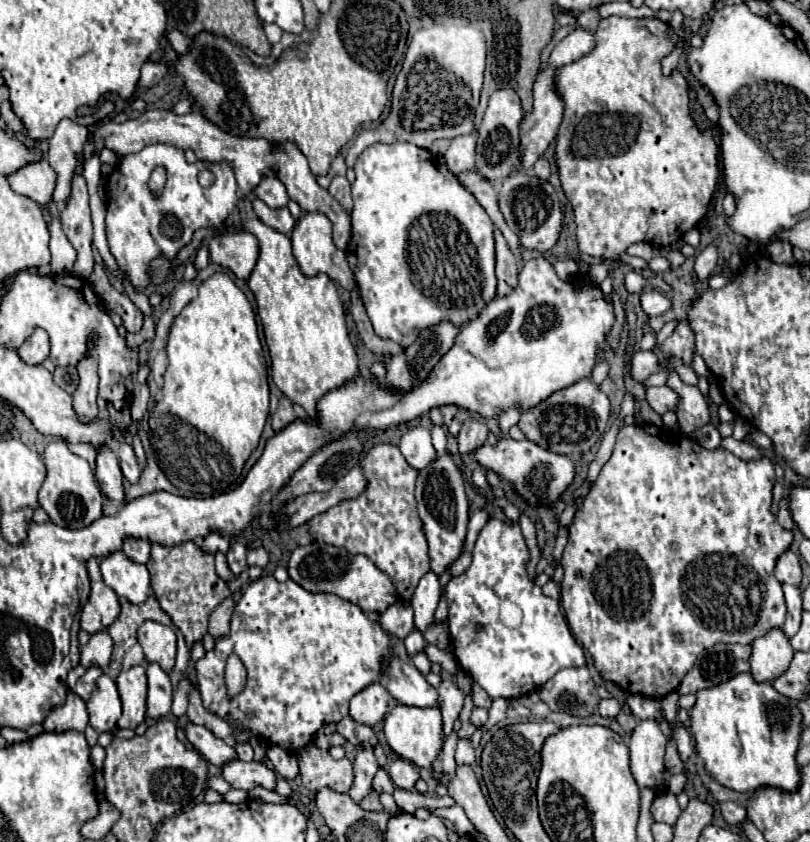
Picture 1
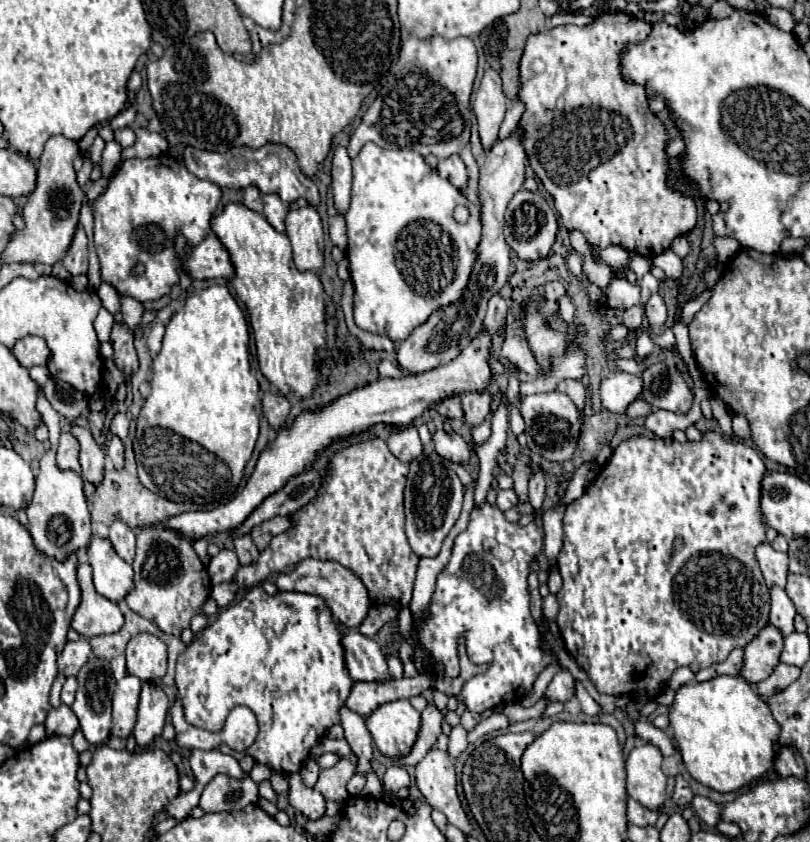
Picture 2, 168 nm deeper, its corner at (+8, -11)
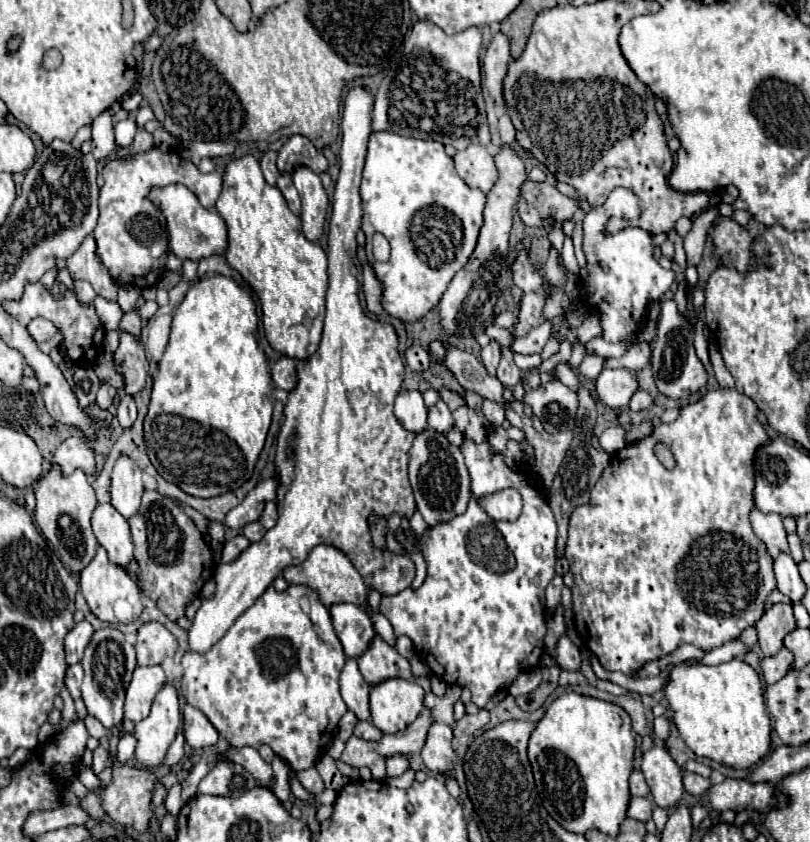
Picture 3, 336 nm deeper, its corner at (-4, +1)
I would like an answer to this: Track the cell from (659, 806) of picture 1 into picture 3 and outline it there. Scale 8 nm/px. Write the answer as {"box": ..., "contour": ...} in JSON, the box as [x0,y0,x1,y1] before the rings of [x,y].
{"box":[630,769,650,797],"contour":[[[638,769],[630,775],[630,793],[634,797],[648,797],[650,795],[650,789],[648,789],[648,785],[644,781],[644,775]]]}

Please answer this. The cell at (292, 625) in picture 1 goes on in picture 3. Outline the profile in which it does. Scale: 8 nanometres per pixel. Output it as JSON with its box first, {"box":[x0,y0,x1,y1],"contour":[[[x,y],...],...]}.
{"box":[180,585,348,773],"contour":[[[270,585],[210,651],[188,651],[182,657],[184,677],[180,691],[192,707],[200,709],[210,719],[230,745],[250,745],[258,749],[266,743],[298,773],[314,767],[318,757],[326,753],[340,717],[348,711],[340,697],[340,671],[344,663],[346,655],[332,627],[330,611],[320,603],[316,589],[308,585],[290,585],[284,593],[278,593],[274,585]]]}

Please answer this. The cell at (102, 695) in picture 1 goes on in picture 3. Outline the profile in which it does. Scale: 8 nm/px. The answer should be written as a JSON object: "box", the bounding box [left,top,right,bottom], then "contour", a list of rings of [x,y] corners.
{"box":[80,627,136,729],"contour":[[[106,627],[92,635],[90,645],[84,651],[84,659],[80,661],[84,667],[82,681],[82,699],[90,715],[94,715],[106,729],[122,725],[122,707],[124,707],[124,691],[130,683],[132,671],[136,667],[134,647],[124,639],[118,629]]]}

